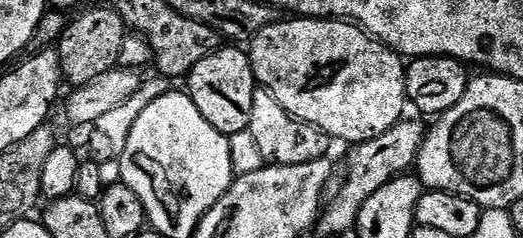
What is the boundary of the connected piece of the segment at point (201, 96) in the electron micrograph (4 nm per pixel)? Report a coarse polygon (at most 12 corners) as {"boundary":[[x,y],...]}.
{"boundary":[[213,51],[190,71],[190,100],[227,137],[249,128],[249,54]]}

